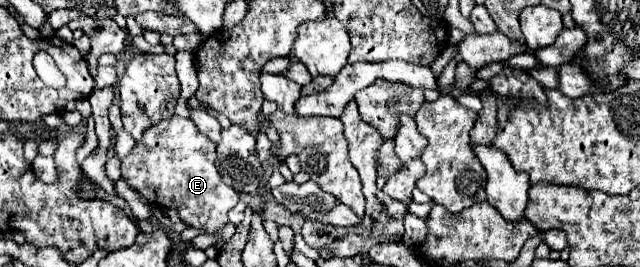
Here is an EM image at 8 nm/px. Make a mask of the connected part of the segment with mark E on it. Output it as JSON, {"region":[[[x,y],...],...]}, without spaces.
{"region":[[[171,116],[171,120],[163,120],[149,128],[143,138],[135,144],[131,154],[123,158],[121,162],[121,174],[127,180],[127,184],[135,190],[139,190],[147,200],[151,200],[157,206],[173,208],[179,212],[181,220],[187,222],[193,228],[205,228],[205,232],[217,232],[227,224],[227,212],[239,202],[239,192],[235,192],[231,186],[227,186],[217,168],[215,168],[215,144],[203,136],[195,124],[189,118]]]}

